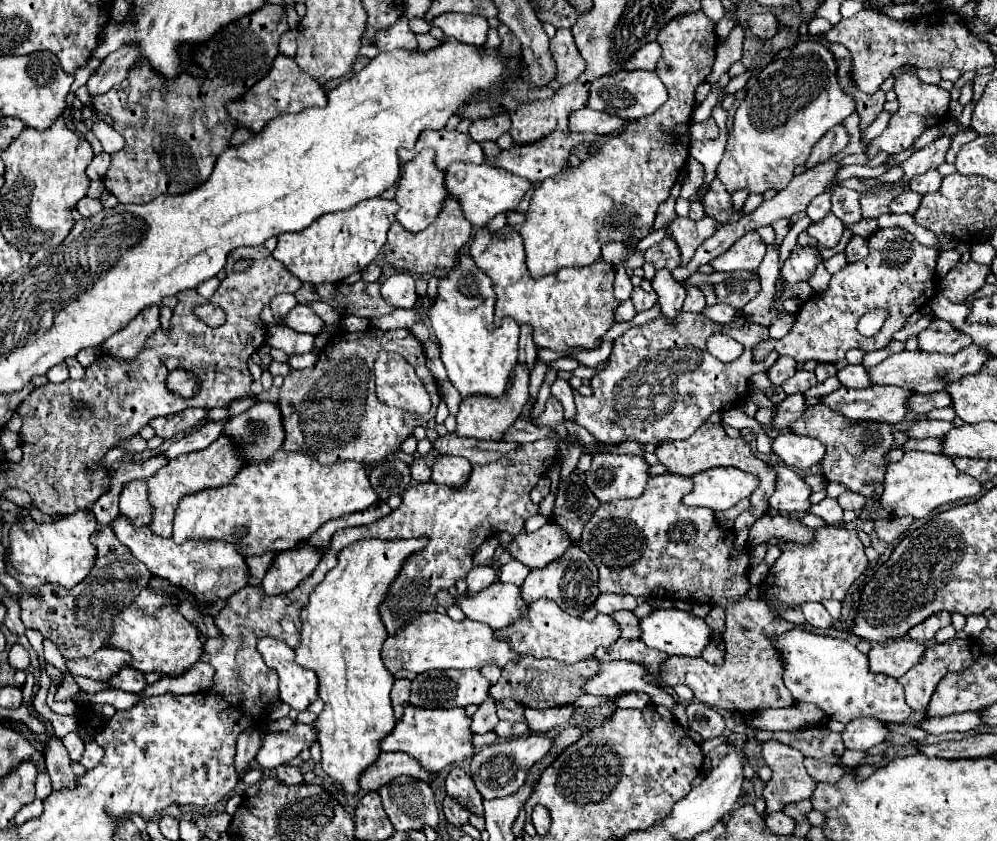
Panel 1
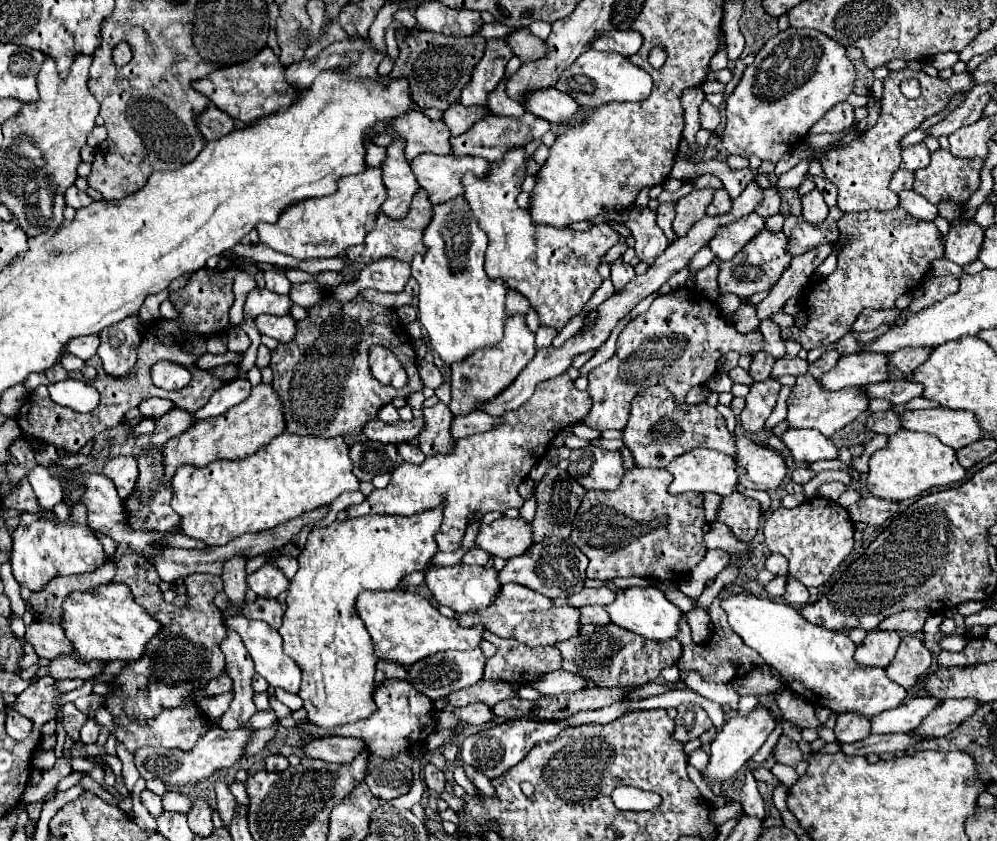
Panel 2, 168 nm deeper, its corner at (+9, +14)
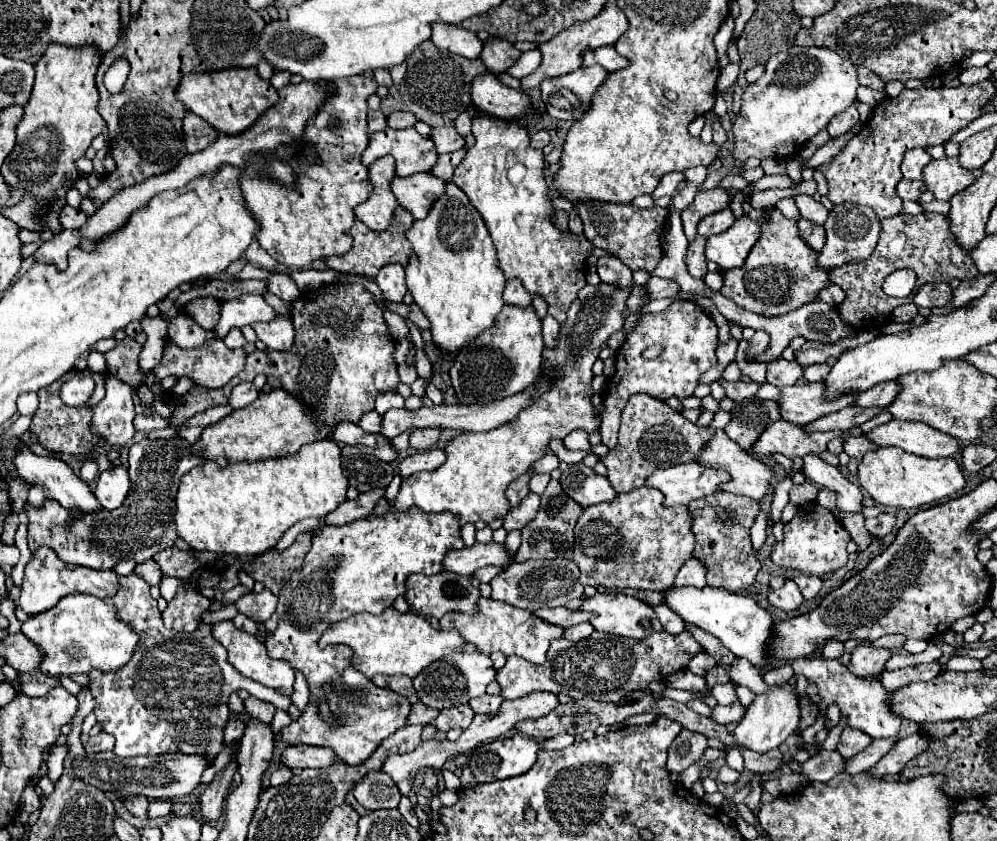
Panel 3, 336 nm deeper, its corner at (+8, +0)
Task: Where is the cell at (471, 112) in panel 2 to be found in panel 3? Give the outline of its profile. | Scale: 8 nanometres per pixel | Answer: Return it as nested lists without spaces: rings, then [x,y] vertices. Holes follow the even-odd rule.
[[[439,126],[431,130],[431,140],[435,142],[435,150],[439,154],[447,154],[447,152],[455,152],[459,148],[463,148],[463,138],[455,132],[453,126]]]

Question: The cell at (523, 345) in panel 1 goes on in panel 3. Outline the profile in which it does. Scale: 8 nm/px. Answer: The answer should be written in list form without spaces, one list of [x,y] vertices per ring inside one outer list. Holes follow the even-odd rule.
[[[507,280],[505,290],[503,290],[503,300],[505,304],[527,308],[531,304],[531,294],[527,294],[525,286],[519,280]]]

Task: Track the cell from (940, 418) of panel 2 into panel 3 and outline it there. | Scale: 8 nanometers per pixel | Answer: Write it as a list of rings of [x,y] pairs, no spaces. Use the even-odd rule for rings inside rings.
[[[891,420],[865,434],[877,446],[897,446],[925,458],[949,458],[959,452],[959,442],[923,422]]]

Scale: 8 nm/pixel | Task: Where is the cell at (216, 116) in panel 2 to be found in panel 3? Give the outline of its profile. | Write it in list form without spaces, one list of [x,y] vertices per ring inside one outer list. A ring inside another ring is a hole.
[[[187,112],[183,118],[183,138],[185,138],[187,150],[197,152],[197,150],[203,150],[203,146],[213,144],[217,138],[217,132],[203,118],[197,118],[195,114]]]

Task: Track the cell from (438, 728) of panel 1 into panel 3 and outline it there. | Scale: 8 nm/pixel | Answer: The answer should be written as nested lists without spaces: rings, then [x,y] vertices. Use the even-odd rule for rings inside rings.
[[[351,668],[343,670],[343,674],[335,682],[323,686],[323,690],[325,690],[325,702],[331,710],[331,716],[337,720],[335,722],[323,720],[319,714],[321,702],[311,700],[301,712],[301,716],[281,730],[281,738],[287,744],[325,746],[325,748],[331,748],[341,762],[359,764],[359,762],[365,762],[389,734],[393,734],[395,730],[407,724],[407,716],[411,710],[409,700],[387,688],[375,686],[369,678],[363,678],[363,674],[357,670],[351,670]]]

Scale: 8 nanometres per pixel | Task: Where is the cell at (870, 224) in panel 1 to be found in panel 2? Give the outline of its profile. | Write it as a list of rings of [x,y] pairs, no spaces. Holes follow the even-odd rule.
[[[830,208],[828,218],[824,224],[810,224],[804,218],[788,216],[784,222],[782,232],[788,236],[788,248],[792,256],[798,256],[802,252],[808,252],[810,248],[816,248],[820,244],[830,244],[838,240],[838,220],[842,218],[840,208]]]

